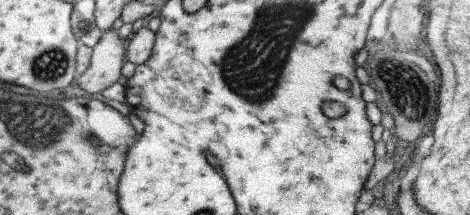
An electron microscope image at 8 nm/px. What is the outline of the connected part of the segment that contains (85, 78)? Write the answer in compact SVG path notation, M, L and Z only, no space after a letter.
M117 18L107 31L101 32L99 41L92 48L90 64L82 74L76 76L77 86L89 95L101 93L119 79L126 44L119 37L123 24Z

